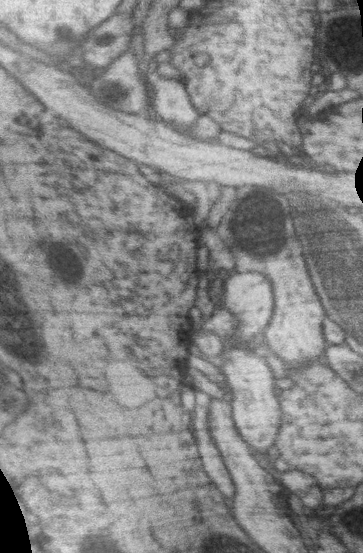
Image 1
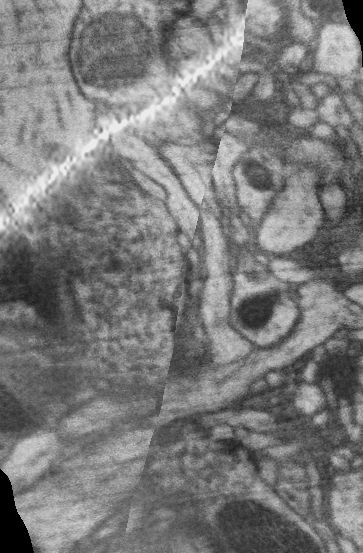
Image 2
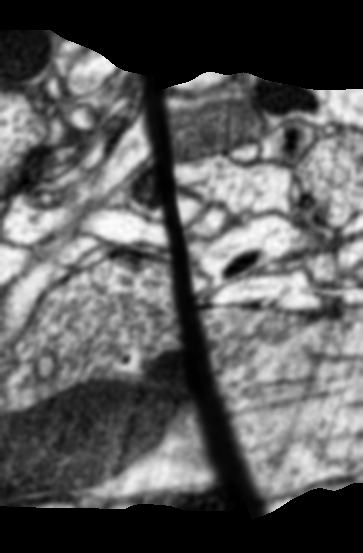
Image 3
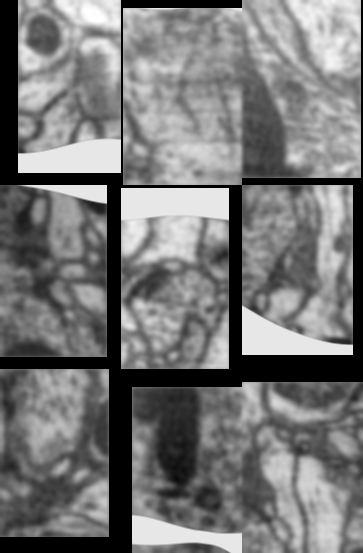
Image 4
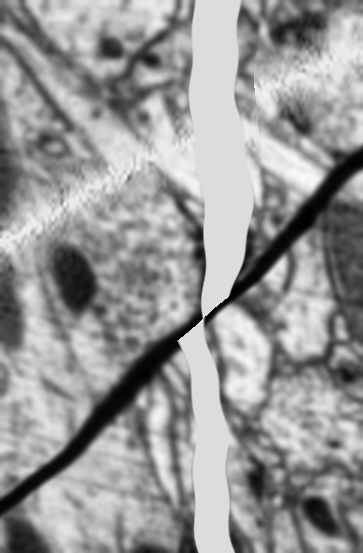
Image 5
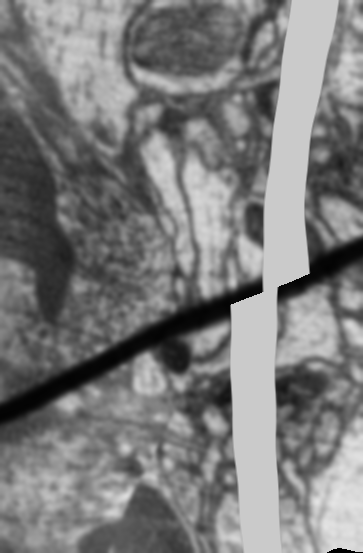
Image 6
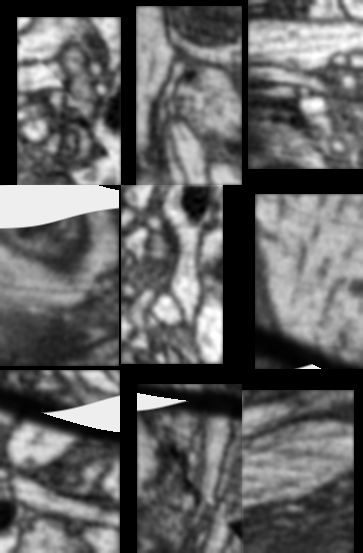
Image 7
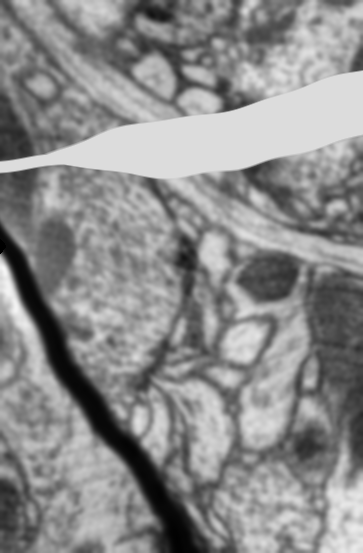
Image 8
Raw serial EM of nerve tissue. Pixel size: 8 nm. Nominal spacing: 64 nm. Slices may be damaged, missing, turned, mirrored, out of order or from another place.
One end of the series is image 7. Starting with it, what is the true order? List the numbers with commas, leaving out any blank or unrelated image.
7, 2, 6, 4, 3, 8, 5, 1

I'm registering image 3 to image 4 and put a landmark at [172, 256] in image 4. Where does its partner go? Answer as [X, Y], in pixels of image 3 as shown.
[289, 187]

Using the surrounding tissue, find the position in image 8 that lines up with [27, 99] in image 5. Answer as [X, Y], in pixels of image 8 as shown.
[6, 25]

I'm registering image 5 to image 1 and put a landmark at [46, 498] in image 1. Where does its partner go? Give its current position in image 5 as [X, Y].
[8, 482]

